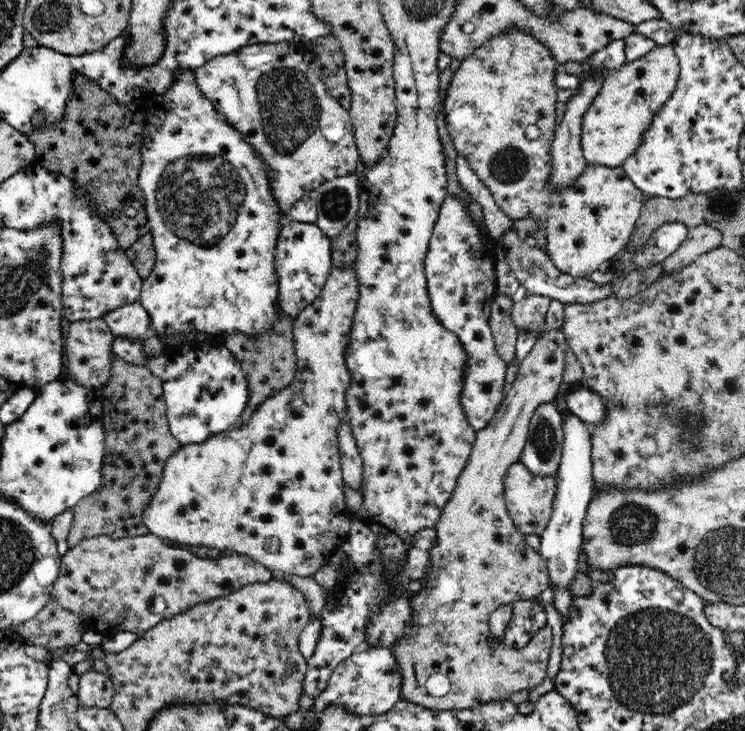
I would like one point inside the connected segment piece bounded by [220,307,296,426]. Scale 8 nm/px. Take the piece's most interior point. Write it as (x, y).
(268, 360)

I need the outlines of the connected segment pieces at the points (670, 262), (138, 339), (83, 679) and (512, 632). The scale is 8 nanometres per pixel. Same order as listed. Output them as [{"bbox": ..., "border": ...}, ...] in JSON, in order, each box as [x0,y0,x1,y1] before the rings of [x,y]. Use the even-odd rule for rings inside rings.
[{"bbox":[663,223,722,274],"border":[[[708,223],[689,228],[686,240],[680,244],[678,250],[663,260],[663,273],[672,274],[686,268],[686,265],[696,260],[702,253],[718,248],[722,239],[722,233]]]},{"bbox":[102,300,151,348],"border":[[[136,300],[102,316],[114,338],[122,338],[126,346],[137,348],[151,334],[147,310]]]},{"bbox":[78,669,114,708],"border":[[[95,669],[84,672],[80,678],[78,704],[88,707],[108,708],[114,696],[110,678]]]},{"bbox":[503,596,547,648],"border":[[[537,596],[530,600],[514,600],[512,619],[505,630],[503,642],[507,648],[524,648],[532,637],[547,626],[547,616],[543,604]]]}]

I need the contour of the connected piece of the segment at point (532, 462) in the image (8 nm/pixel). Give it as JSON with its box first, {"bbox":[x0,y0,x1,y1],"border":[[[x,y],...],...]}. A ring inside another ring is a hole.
{"bbox":[519,401,565,476],"border":[[[554,401],[548,404],[540,404],[534,412],[527,433],[526,445],[521,452],[519,461],[535,476],[554,476],[558,471],[564,441],[563,425],[565,416],[565,411],[558,410],[558,406]]]}

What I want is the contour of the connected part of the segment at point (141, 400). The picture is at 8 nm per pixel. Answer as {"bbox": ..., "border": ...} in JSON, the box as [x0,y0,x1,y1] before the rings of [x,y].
{"bbox":[69,358,183,549],"border":[[[115,358],[111,381],[99,390],[105,433],[103,482],[96,492],[82,497],[72,508],[69,549],[82,540],[101,535],[118,539],[148,534],[148,528],[142,523],[142,510],[162,481],[166,462],[183,446],[169,430],[162,381],[146,365],[138,365],[138,361],[137,358],[126,363]]]}

